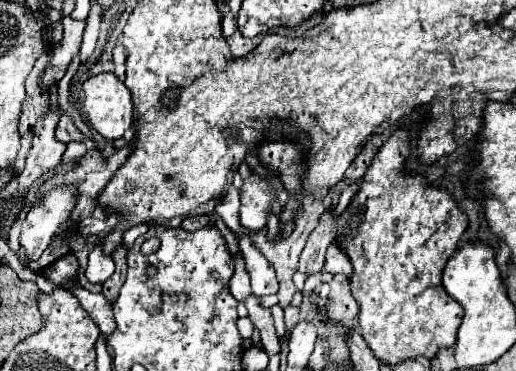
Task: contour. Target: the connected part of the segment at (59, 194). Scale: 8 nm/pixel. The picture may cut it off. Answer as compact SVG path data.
M58 186L46 194L42 204L32 206L20 228L20 248L24 250L28 262L36 262L40 254L50 244L58 226L70 216L76 206L76 188Z

